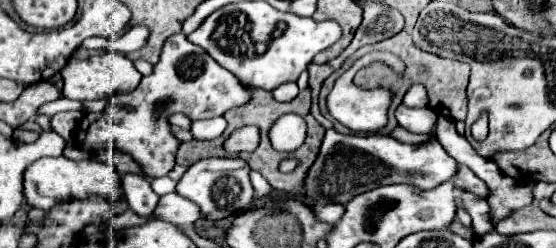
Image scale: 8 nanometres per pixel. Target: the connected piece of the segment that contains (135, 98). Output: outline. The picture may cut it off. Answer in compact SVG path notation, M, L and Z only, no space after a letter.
M174 34L166 40L160 60L154 66L154 74L142 78L140 84L136 86L136 90L132 90L128 94L120 94L120 96L110 96L108 108L104 112L96 114L88 126L80 128L80 124L78 124L78 132L76 132L78 142L76 144L88 152L98 152L98 150L108 150L108 148L118 148L122 152L128 152L142 166L146 176L160 178L160 176L166 176L174 168L176 150L180 146L180 140L170 130L170 122L168 122L170 114L182 112L190 120L214 118L214 116L222 116L230 108L246 104L250 97L250 90L244 88L232 72L222 68L210 54L206 54L206 50L202 50L200 46L186 40L184 34Z

